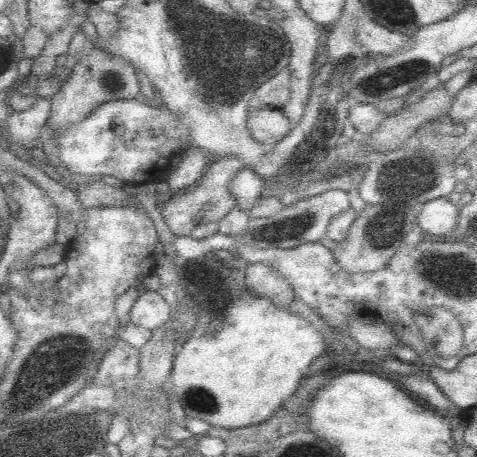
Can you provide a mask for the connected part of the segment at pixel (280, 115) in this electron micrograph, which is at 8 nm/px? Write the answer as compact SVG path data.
M260 108L248 118L248 132L252 134L252 140L268 148L278 144L290 130L290 120L284 116L284 110Z

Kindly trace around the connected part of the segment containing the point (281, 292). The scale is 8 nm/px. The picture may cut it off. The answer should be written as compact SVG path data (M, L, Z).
M266 262L252 264L244 272L246 272L246 276L244 276L246 288L252 294L272 298L272 302L276 306L288 306L290 302L296 300L294 288L288 284L288 280L274 266L268 266Z

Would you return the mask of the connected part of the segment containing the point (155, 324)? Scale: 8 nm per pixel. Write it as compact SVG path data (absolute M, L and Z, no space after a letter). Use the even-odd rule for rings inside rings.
M148 286L148 290L140 294L132 312L128 314L128 322L152 332L162 324L170 322L170 312L172 306L164 302L164 298L156 292L156 286Z

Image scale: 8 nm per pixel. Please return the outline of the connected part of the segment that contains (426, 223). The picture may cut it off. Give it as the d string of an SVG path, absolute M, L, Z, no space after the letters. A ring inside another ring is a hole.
M434 198L434 200L428 200L420 214L418 214L418 222L416 226L422 228L422 234L434 234L434 236L440 236L440 234L450 234L454 228L456 228L456 220L460 216L460 206L452 204L448 198Z

